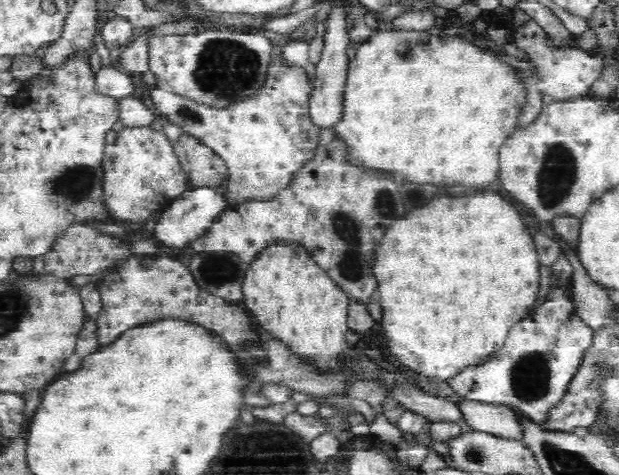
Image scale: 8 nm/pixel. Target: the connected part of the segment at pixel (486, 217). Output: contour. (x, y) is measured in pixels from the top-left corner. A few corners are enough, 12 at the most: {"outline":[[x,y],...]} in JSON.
{"outline":[[496,191],[395,219],[373,270],[392,356],[449,380],[532,311]]}

